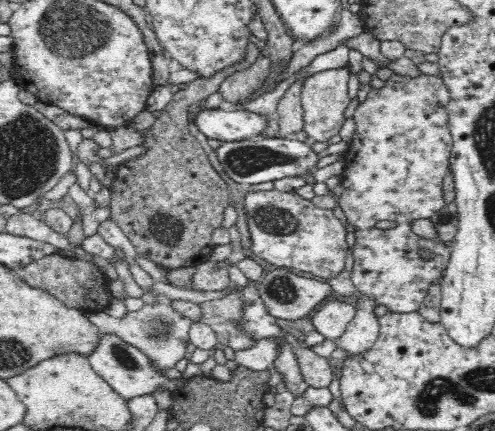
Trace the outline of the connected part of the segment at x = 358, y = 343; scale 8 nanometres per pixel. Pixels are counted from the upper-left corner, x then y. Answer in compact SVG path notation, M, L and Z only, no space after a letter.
M358 295L352 298L356 313L348 323L346 331L336 340L338 346L347 351L347 355L358 355L370 349L379 336L379 321L375 314L378 306L371 295Z

